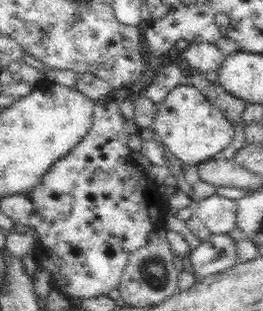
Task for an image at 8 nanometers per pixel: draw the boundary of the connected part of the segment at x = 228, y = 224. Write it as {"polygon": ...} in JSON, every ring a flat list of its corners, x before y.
{"polygon":[[217,194,194,204,194,213,214,235,231,233,236,227,236,210,234,200]]}

